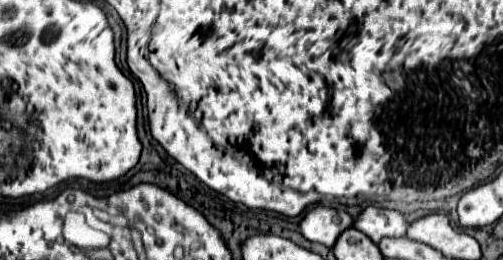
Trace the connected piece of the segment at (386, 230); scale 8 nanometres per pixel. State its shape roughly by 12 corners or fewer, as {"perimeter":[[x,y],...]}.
{"perimeter":[[368,206],[354,228],[376,244],[404,236],[408,222],[398,210]]}

